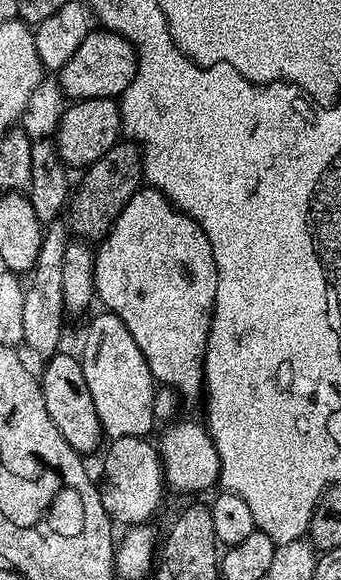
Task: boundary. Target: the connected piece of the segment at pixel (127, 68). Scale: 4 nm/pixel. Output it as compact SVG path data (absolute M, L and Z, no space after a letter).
M94 29L84 37L84 41L80 41L80 49L76 49L76 53L68 57L68 63L57 72L56 83L61 88L61 94L70 101L114 99L126 92L136 72L138 56L134 53L134 44L123 35L117 35L115 31Z

